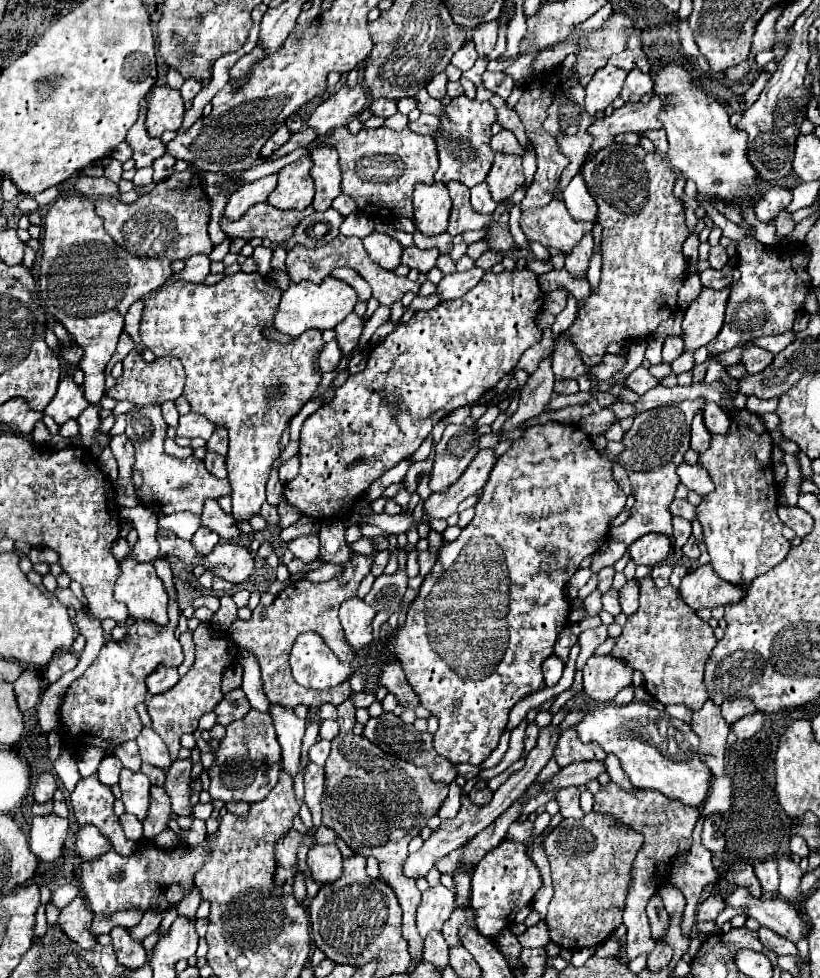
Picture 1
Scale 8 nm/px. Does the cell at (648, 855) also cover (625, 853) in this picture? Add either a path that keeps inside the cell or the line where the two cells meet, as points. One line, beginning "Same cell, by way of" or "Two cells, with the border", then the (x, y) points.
Two cells, with the border (625, 826), (630, 826), (633, 830), (637, 830), (637, 832), (644, 836), (643, 846), (637, 852), (633, 862), (631, 882)

